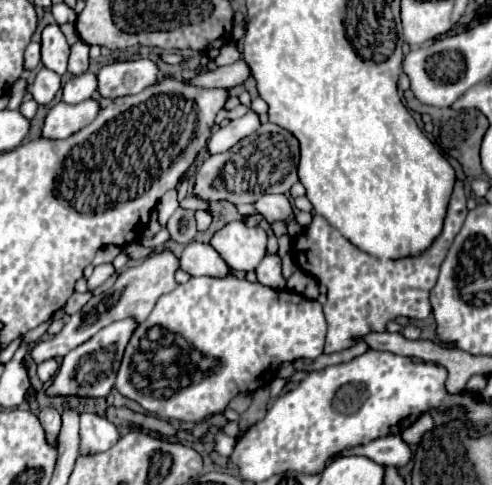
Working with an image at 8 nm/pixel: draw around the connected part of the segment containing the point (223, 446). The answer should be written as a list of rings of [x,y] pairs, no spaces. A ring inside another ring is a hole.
[[[218,433],[218,435],[216,435],[216,451],[218,451],[220,455],[230,457],[232,451],[234,451],[234,447],[236,447],[236,437],[230,437],[230,435],[226,435],[226,433]]]

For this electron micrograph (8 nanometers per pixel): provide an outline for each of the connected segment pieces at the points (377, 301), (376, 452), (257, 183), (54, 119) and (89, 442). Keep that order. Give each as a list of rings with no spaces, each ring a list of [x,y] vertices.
[[[460,179],[454,183],[454,191],[448,203],[442,233],[434,243],[420,255],[402,259],[378,259],[356,245],[352,245],[338,229],[334,229],[324,217],[314,215],[312,223],[302,229],[300,235],[292,237],[292,257],[300,269],[310,273],[318,283],[328,289],[328,301],[324,315],[328,321],[328,335],[324,353],[338,353],[364,341],[368,333],[382,333],[386,325],[396,317],[426,319],[432,311],[428,293],[436,285],[438,269],[466,219],[466,195]]]
[[[386,435],[386,437],[378,437],[366,445],[356,445],[356,447],[348,447],[336,455],[332,455],[330,459],[338,459],[344,455],[362,455],[368,457],[380,465],[392,465],[392,467],[402,467],[410,461],[412,453],[408,443],[402,441],[400,435]]]
[[[266,123],[264,129],[240,139],[232,149],[210,155],[196,173],[192,193],[204,201],[230,201],[232,205],[256,203],[264,193],[288,193],[298,181],[298,141],[286,129]]]
[[[88,99],[76,105],[60,101],[48,111],[42,135],[48,139],[66,139],[72,133],[80,131],[82,127],[90,125],[98,117],[100,109],[102,107],[96,99]]]
[[[84,413],[80,415],[80,453],[102,453],[108,451],[112,445],[118,443],[120,431],[116,429],[114,423],[108,419],[94,415],[94,413]]]

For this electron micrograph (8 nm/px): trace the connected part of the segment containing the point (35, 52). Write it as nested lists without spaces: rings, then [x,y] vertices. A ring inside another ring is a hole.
[[[32,41],[26,49],[26,55],[24,55],[24,67],[26,69],[36,69],[38,63],[40,63],[40,43]]]

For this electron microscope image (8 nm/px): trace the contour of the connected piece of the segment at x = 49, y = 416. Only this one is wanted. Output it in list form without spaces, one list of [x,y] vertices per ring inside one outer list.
[[[46,407],[38,413],[38,419],[46,431],[46,441],[52,445],[52,447],[58,447],[58,437],[60,437],[60,429],[62,429],[62,417],[56,409],[52,407]]]

